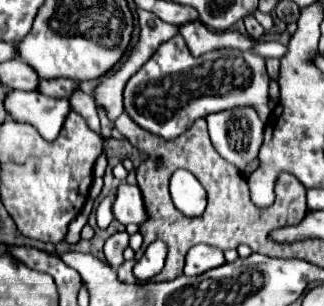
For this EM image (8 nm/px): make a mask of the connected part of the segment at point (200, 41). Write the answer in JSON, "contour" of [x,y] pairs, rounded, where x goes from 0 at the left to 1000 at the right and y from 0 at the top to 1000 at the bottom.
{"contour":[[[614,65],[565,78],[552,105],[571,124],[596,183],[614,183],[670,157],[738,157],[750,170],[781,170],[781,157],[793,150],[793,131],[775,131],[769,118],[750,118],[725,98],[694,98],[694,105],[645,98]]]}

